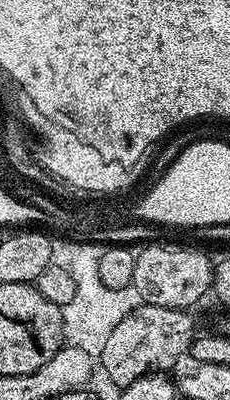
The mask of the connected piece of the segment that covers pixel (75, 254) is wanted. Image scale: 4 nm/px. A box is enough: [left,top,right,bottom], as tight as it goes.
[51,237,131,342]

